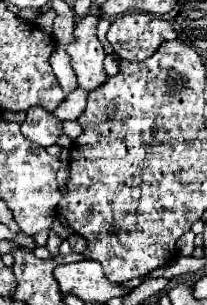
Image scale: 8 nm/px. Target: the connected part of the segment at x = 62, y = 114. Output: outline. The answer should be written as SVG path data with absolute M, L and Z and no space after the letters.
M82 88L72 90L70 94L66 94L64 102L54 110L54 114L64 122L64 120L78 120L78 116L84 112L86 108L86 96L88 92Z

